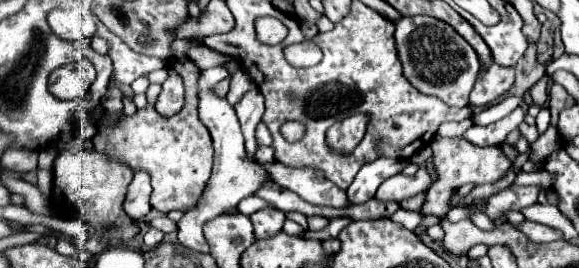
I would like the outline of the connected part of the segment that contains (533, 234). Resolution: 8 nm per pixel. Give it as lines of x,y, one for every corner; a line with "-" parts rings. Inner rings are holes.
523,221
523,223
515,225
515,229
523,231
533,243
551,243
551,241
563,239
563,233
561,231
555,231
555,229
547,227
547,225
533,223
533,221

